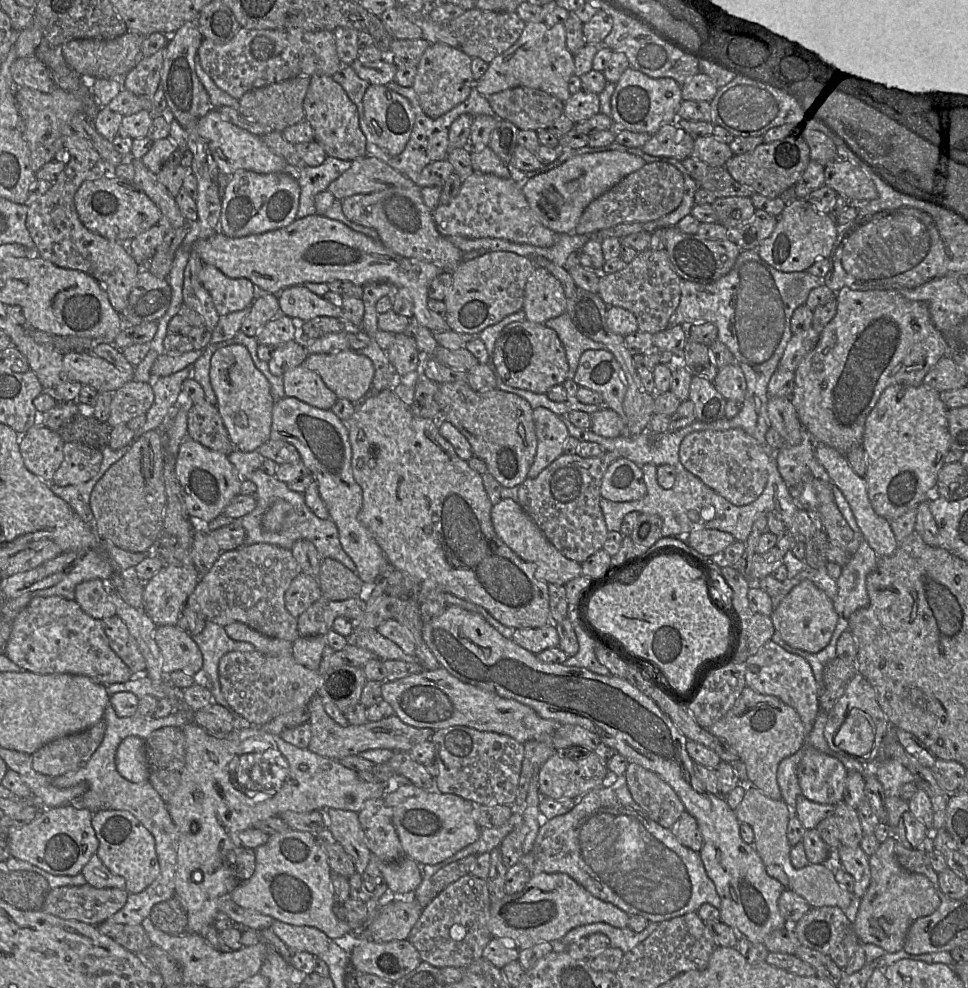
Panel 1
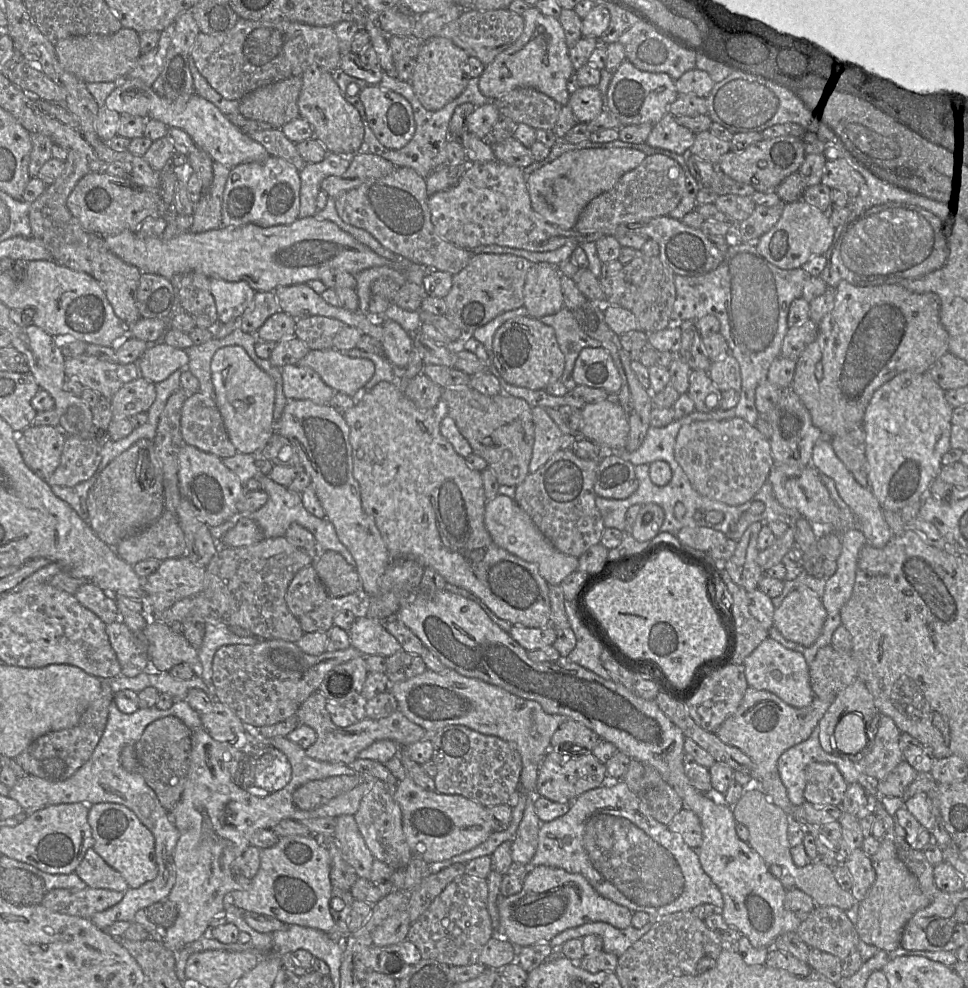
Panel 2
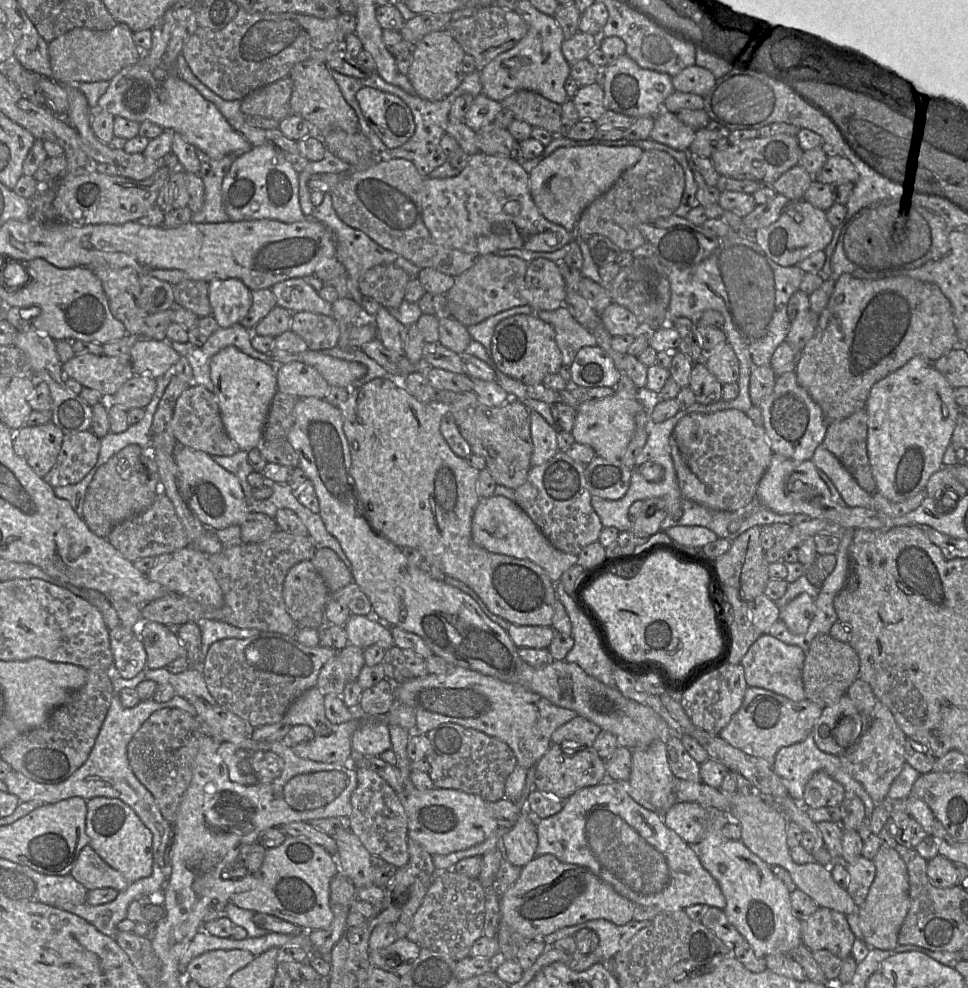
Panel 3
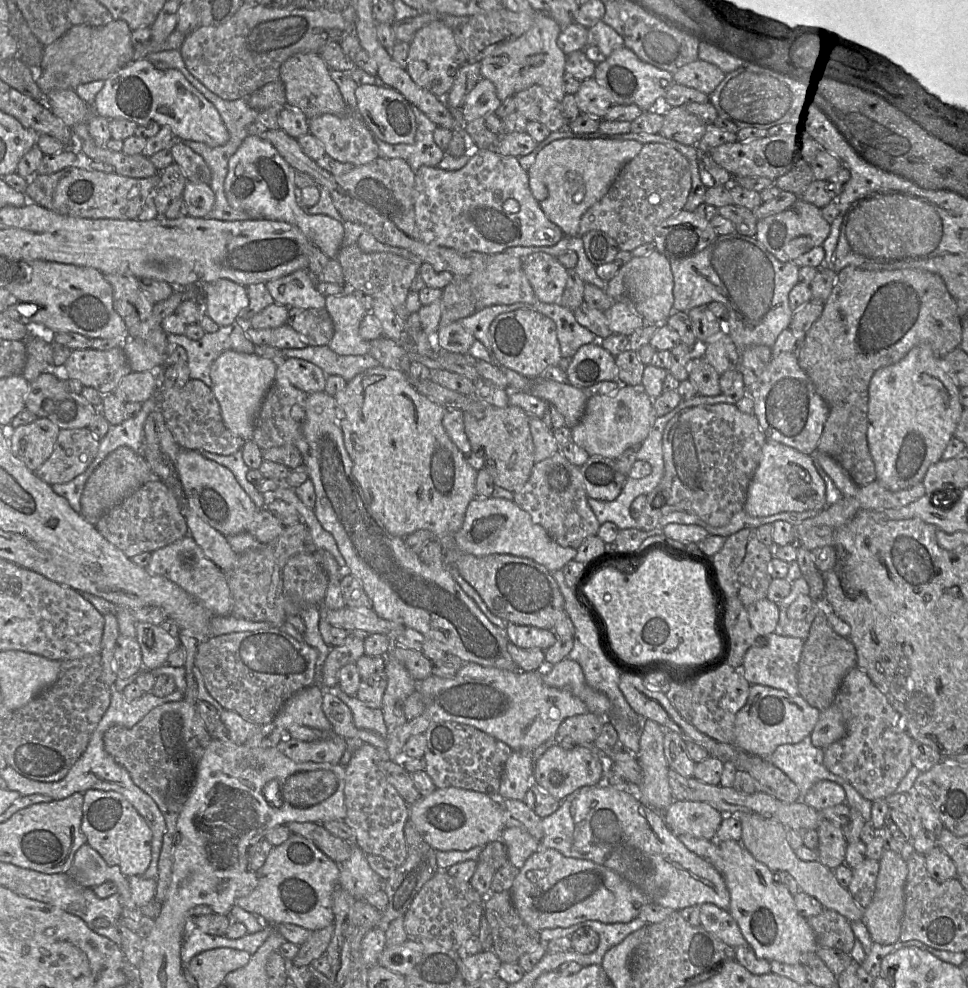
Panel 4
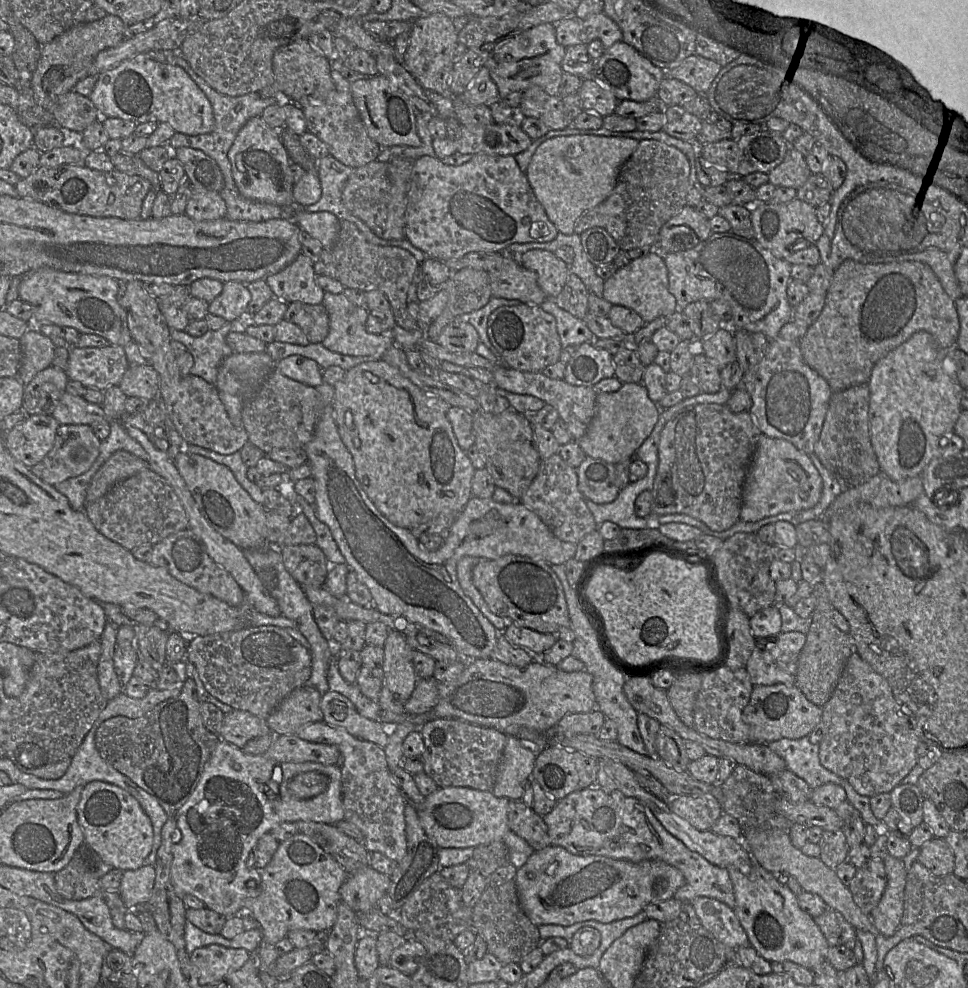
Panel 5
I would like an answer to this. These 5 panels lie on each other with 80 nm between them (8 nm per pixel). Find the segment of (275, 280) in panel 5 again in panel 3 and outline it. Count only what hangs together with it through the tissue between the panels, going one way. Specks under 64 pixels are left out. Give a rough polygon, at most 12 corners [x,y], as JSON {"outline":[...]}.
{"outline":[[304,278],[273,285],[278,306],[291,313],[333,316]]}

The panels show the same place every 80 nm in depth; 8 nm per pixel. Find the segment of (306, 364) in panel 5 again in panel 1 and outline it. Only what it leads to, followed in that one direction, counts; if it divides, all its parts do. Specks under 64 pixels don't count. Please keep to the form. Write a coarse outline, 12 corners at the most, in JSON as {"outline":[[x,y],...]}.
{"outline":[[312,370],[282,375],[286,397],[330,410],[338,397]]}

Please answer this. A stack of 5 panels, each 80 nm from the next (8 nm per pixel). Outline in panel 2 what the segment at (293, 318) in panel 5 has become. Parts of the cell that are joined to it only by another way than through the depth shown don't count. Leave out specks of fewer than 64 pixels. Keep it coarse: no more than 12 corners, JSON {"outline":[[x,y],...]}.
{"outline":[[326,316],[296,319],[294,335],[310,350],[332,348],[346,326]]}

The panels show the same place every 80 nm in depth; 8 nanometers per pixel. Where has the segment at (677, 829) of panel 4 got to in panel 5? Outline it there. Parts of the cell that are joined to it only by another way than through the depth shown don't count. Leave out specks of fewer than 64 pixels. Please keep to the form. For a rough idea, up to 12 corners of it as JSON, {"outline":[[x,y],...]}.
{"outline":[[678,795],[668,805],[700,831],[711,830],[723,813],[710,795]]}

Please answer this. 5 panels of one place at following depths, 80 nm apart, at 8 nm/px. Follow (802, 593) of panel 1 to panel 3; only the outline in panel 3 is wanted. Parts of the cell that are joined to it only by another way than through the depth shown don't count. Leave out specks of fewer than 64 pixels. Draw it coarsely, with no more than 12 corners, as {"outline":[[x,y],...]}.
{"outline":[[800,593],[780,609],[793,634],[804,634],[815,613],[815,599]]}

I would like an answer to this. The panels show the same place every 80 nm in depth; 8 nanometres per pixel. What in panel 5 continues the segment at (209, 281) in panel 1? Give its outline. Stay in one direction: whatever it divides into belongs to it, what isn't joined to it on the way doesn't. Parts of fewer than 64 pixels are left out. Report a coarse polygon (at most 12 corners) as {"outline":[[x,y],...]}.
{"outline":[[229,281],[209,304],[228,323],[247,316],[251,294]]}

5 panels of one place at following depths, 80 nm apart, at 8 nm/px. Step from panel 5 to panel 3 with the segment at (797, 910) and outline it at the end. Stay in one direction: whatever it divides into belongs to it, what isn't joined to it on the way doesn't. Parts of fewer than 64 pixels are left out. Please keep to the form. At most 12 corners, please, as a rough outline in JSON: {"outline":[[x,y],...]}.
{"outline":[[708,809],[697,845],[725,915],[756,957],[802,944],[801,920],[771,867],[723,834]]}

